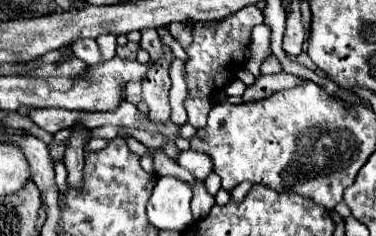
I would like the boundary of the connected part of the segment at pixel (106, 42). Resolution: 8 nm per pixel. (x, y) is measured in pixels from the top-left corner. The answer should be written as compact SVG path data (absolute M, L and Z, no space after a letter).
M102 34L102 36L96 38L96 42L100 46L100 52L102 52L104 60L114 58L114 54L116 54L116 36L114 34Z

